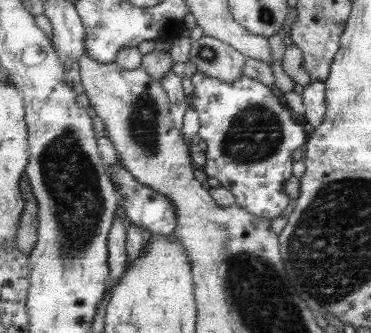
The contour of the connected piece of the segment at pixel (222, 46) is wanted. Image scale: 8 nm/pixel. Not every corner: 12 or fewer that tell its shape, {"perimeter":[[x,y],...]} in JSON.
{"perimeter":[[205,35],[191,44],[197,70],[223,82],[244,75],[248,56]]}

